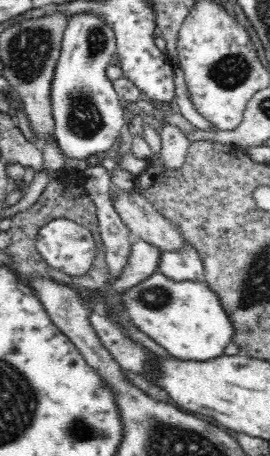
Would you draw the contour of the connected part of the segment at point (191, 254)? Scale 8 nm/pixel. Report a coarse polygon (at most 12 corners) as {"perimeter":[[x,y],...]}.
{"perimeter":[[196,248],[162,252],[157,273],[176,282],[204,283]]}

